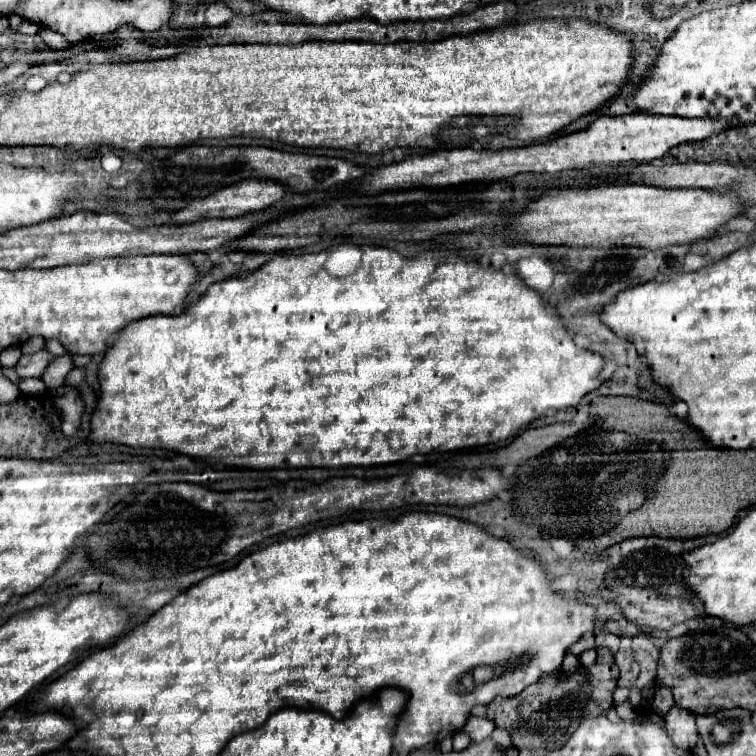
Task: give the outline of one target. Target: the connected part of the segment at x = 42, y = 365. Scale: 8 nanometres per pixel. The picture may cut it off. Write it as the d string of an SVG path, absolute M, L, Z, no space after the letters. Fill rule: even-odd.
M40 350L36 354L24 354L16 364L16 372L20 378L40 378L50 360L52 356L46 350Z

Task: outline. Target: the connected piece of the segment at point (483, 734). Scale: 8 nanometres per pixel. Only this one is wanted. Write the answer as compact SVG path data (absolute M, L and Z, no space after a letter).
M470 716L470 718L466 720L466 724L464 724L462 730L470 736L472 742L482 742L482 740L486 740L486 738L492 734L494 724L492 724L488 718L476 718L476 716Z

